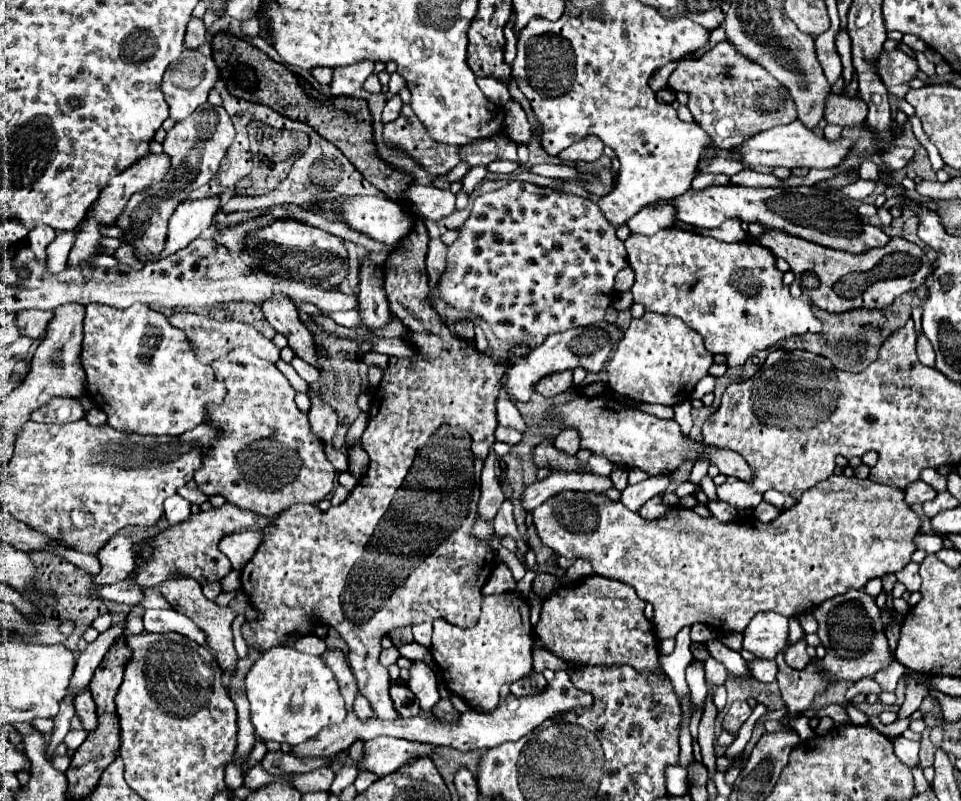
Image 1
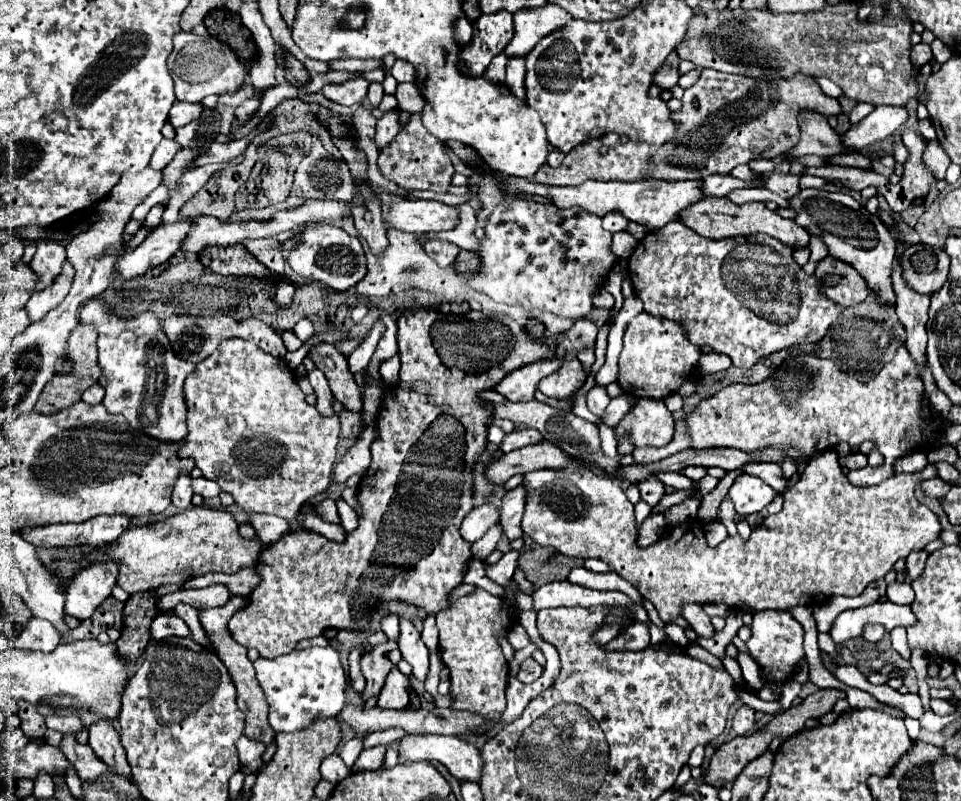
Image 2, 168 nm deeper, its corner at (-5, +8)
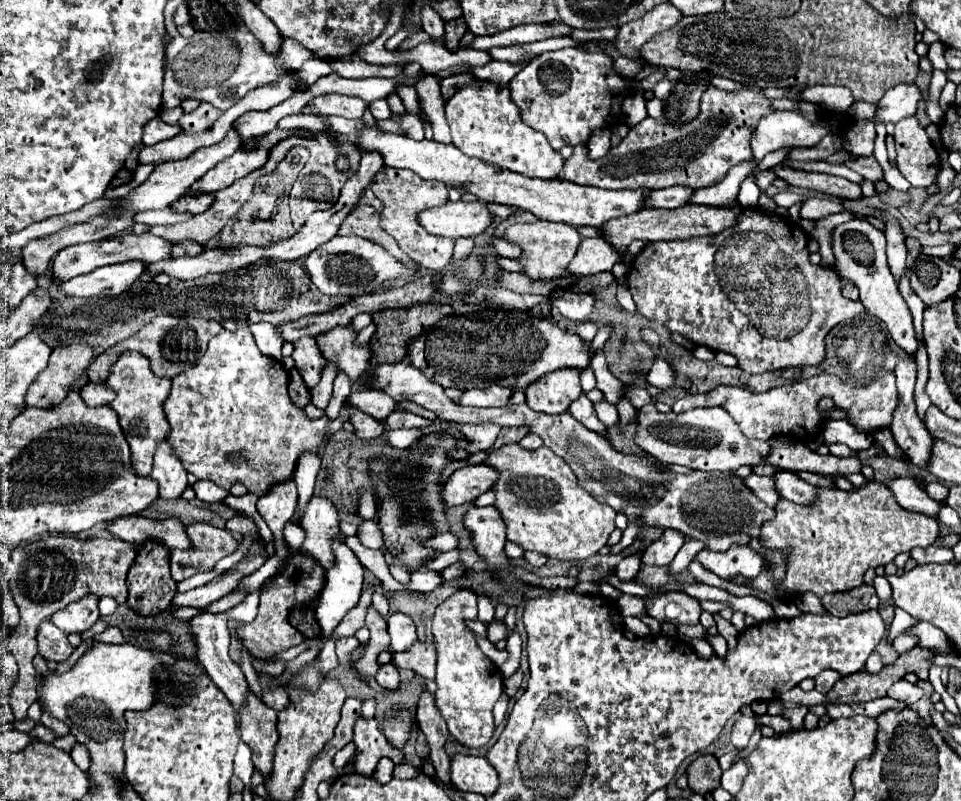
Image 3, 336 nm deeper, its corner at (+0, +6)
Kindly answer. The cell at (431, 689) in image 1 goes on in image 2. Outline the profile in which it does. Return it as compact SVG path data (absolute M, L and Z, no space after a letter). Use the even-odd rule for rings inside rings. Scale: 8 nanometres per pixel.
M399 618L397 644L399 644L401 656L413 666L413 676L419 682L425 682L429 672L429 650L421 640L421 632L407 618Z

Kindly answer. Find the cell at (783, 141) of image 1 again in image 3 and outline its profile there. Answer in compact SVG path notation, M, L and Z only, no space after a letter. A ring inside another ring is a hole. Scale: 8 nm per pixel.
M898 84L890 88L876 108L878 122L900 122L902 118L910 118L916 114L916 104L920 100L920 90L916 84Z

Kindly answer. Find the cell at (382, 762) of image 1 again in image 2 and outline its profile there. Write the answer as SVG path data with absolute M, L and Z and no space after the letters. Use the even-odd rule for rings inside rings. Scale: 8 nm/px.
M409 734L399 742L399 758L403 762L437 760L459 782L479 782L483 774L481 752L457 736Z

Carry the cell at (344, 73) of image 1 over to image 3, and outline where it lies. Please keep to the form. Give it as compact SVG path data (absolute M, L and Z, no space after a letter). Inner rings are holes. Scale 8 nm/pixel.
M324 94L316 96L312 106L304 106L302 114L314 114L314 116L344 116L344 118L362 118L366 102L356 96L344 96L344 94Z

